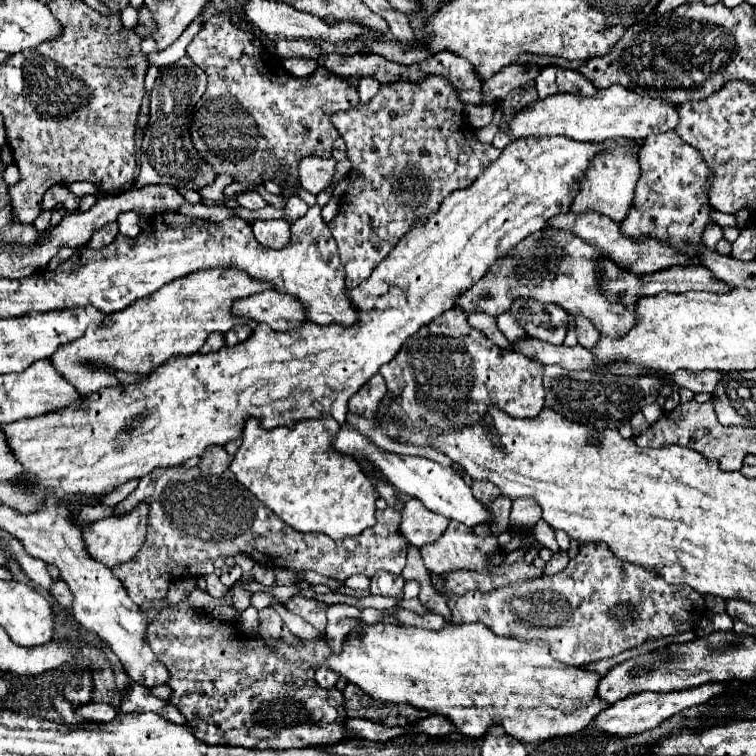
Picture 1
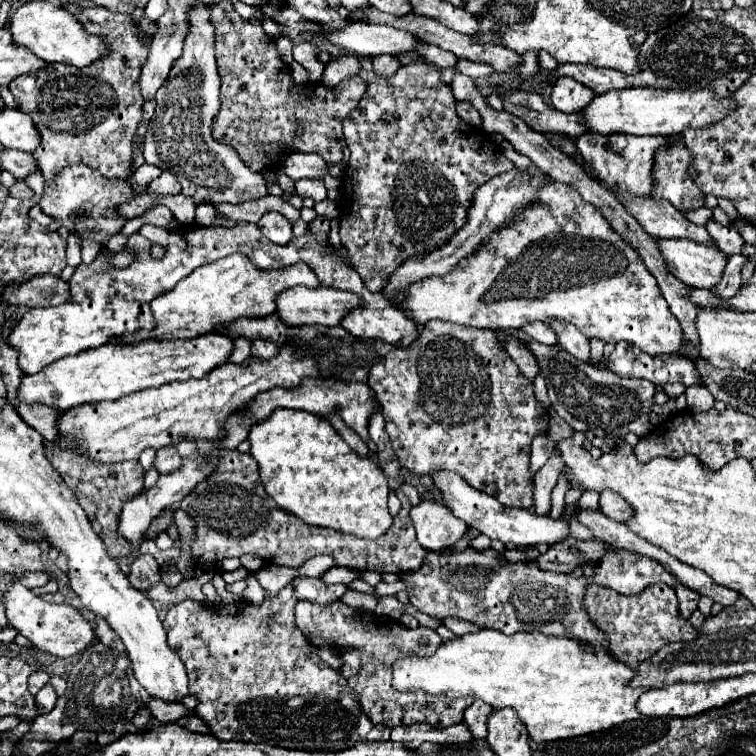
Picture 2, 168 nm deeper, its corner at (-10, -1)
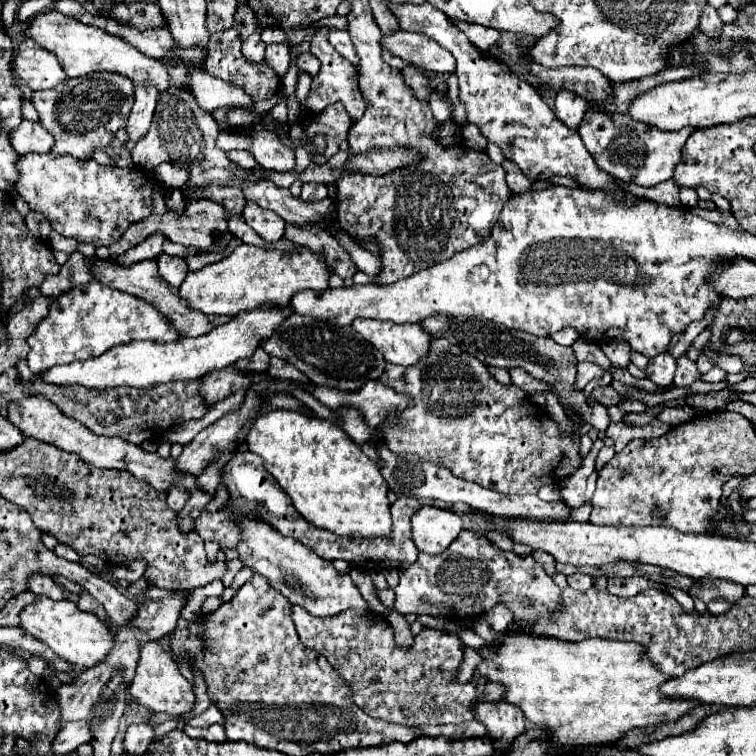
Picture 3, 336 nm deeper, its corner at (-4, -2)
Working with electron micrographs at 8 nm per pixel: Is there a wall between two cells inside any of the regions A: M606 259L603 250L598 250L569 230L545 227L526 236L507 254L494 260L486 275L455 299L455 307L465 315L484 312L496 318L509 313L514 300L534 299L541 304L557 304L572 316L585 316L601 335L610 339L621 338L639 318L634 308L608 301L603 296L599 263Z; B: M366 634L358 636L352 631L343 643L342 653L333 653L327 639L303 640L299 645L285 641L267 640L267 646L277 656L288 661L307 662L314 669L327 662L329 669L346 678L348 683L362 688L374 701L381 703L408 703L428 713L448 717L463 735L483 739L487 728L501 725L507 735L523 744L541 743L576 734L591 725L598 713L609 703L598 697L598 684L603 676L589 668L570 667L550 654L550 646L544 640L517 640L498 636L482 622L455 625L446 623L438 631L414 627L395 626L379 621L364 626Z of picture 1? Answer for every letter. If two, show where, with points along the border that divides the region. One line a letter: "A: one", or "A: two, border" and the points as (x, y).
A: one
B: one

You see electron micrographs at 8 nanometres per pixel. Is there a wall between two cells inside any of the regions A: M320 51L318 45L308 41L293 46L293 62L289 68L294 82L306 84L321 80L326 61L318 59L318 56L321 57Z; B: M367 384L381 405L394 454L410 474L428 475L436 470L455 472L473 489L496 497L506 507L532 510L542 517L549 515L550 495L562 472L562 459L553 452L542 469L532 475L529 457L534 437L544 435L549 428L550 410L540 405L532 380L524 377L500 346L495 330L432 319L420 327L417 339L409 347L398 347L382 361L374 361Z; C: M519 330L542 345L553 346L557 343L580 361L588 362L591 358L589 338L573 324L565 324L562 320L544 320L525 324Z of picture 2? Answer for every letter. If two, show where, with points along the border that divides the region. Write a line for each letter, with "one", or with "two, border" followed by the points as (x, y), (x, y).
A: two, border (293, 61), (295, 60), (308, 73), (309, 81)
B: two, border (533, 475), (532, 492), (531, 509)
C: two, border (542, 322), (555, 334), (557, 342)

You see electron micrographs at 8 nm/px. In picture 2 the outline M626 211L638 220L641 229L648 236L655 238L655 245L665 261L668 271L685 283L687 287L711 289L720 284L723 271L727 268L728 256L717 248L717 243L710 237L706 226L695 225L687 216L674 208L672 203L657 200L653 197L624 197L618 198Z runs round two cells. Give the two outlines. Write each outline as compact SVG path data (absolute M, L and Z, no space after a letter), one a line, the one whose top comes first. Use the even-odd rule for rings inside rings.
M624 197L618 198L626 211L638 220L641 229L652 238L688 239L700 242L700 245L714 246L717 243L710 237L706 226L695 225L687 216L674 208L672 203L657 200L653 197Z
M655 238L668 271L687 287L711 289L720 284L728 256L714 246L688 239Z

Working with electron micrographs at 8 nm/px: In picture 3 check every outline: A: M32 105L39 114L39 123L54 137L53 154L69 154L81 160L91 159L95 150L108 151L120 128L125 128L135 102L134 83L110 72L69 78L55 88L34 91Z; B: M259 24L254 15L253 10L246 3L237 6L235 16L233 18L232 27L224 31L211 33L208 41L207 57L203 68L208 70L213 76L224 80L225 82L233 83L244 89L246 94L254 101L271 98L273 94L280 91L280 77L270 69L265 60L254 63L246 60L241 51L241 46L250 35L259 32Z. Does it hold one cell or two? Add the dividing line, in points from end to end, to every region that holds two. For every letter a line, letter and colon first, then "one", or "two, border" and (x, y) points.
A: one
B: one

